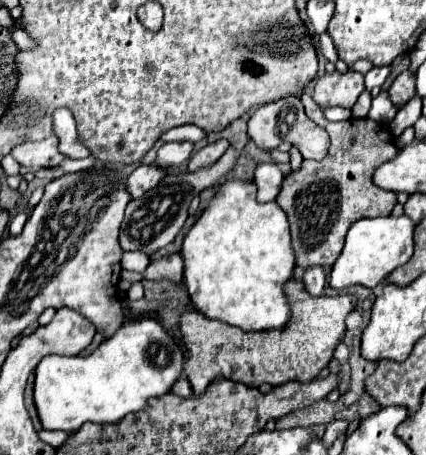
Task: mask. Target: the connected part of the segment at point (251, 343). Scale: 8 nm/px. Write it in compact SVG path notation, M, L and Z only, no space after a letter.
M293 279L285 283L285 297L291 307L291 319L281 329L245 333L227 323L207 319L191 307L181 315L179 329L187 349L185 375L195 395L203 395L217 375L253 387L263 383L283 385L287 381L309 383L329 365L333 349L345 331L345 317L355 309L357 299L353 295L311 297L305 285Z

